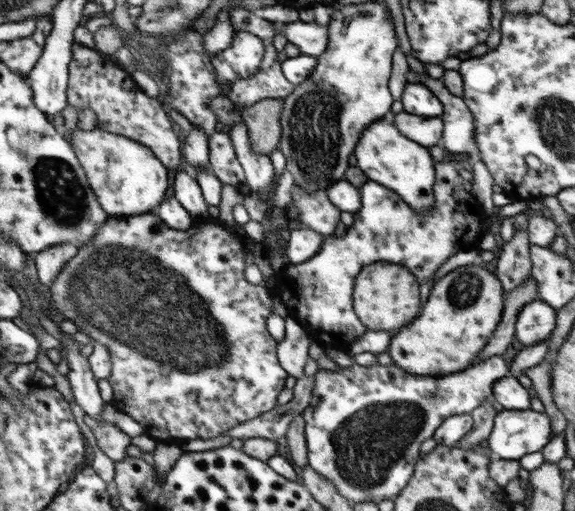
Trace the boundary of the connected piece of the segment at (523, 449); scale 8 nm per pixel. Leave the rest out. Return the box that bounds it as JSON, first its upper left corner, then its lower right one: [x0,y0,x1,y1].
[487,410,552,460]

